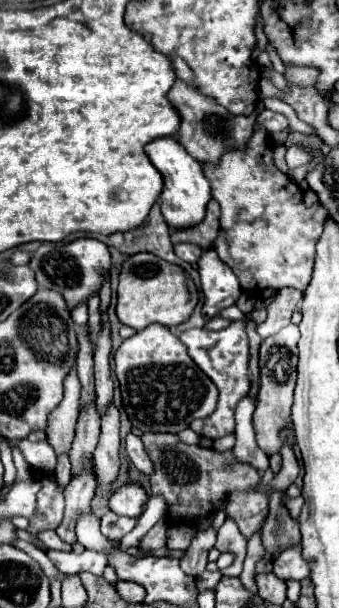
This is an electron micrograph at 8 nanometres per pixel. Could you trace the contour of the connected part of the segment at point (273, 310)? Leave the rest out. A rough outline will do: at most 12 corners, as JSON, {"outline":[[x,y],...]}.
{"outline":[[286,288],[268,306],[258,334],[268,338],[290,324],[302,292]]}

